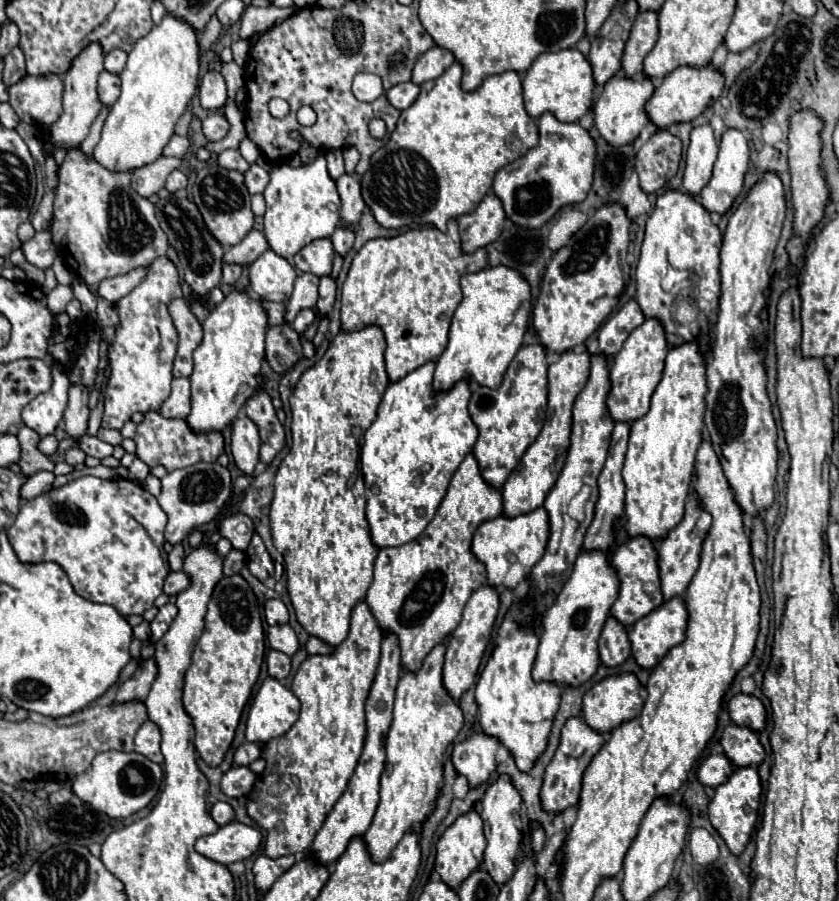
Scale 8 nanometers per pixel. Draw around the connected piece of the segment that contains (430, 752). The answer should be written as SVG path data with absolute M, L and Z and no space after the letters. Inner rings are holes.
M445 643L435 645L423 665L417 671L403 671L397 683L393 723L385 741L387 761L381 775L381 801L371 827L363 835L373 861L387 859L403 833L429 817L443 785L443 755L463 727L463 711L443 687L445 647Z

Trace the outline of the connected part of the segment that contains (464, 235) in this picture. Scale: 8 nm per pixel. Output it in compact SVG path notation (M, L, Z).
M489 191L475 211L457 219L463 251L473 253L475 249L495 241L495 237L499 237L499 233L503 231L505 219L507 215L503 213L503 203L499 201L499 197L495 197L495 193Z

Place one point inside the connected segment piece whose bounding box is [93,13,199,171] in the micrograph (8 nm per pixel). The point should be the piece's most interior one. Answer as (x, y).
(162, 74)

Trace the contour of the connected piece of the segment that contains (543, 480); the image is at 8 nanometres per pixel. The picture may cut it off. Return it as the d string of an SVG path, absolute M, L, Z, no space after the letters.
M565 351L559 355L555 363L549 365L549 403L547 403L547 419L545 425L535 439L535 443L521 457L519 467L509 475L503 485L503 515L515 517L521 513L529 513L543 505L549 489L555 485L567 457L569 437L571 437L571 409L575 397L587 383L591 371L591 353L575 353Z

